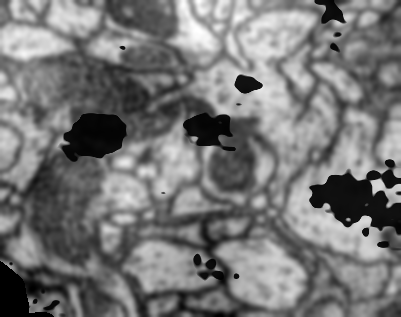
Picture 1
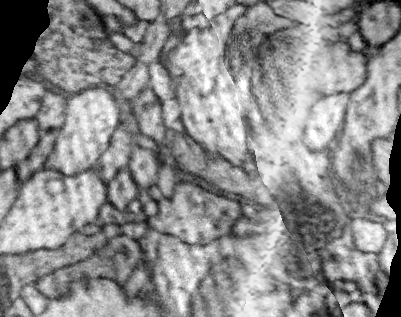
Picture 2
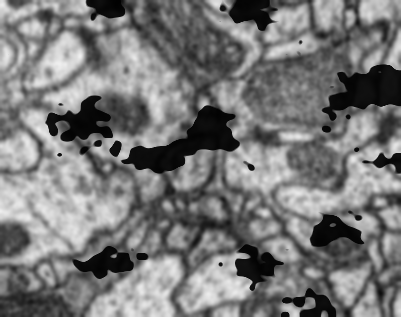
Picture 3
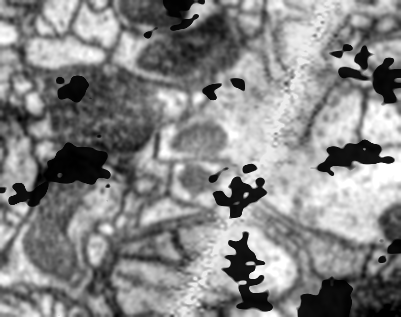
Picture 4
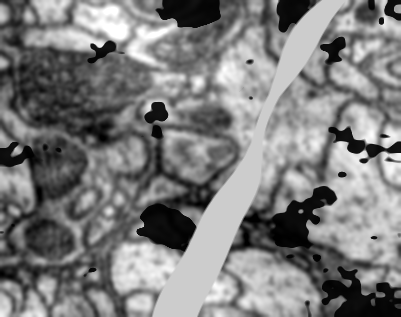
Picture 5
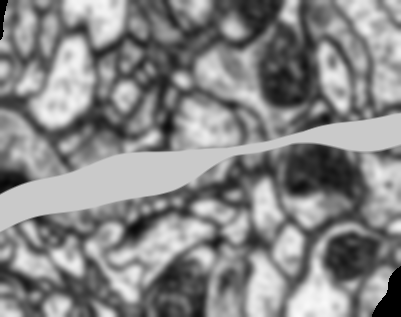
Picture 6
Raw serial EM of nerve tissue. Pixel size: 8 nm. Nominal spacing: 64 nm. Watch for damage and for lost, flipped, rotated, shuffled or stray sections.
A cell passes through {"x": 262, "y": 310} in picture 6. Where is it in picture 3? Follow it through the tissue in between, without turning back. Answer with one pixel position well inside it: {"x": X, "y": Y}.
{"x": 328, "y": 10}

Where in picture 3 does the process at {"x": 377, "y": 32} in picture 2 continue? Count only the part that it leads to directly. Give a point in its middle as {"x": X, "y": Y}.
{"x": 372, "y": 10}

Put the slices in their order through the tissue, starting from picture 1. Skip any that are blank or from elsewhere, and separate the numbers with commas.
1, 4, 5, 3, 2, 6

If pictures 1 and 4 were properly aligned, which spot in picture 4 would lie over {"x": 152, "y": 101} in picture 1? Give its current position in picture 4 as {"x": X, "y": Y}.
{"x": 165, "y": 118}

